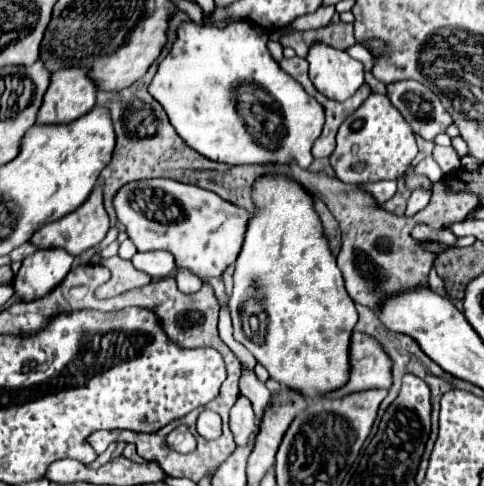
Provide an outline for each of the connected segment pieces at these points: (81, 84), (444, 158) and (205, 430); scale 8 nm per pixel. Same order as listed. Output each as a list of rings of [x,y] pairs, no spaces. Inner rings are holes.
[[[61,69],[51,75],[51,83],[35,123],[71,123],[93,109],[95,95],[97,87],[87,77],[85,69]]]
[[[435,145],[435,149],[433,149],[433,159],[439,163],[439,167],[443,169],[443,173],[449,173],[449,171],[461,167],[461,159],[459,159],[459,155],[455,153],[453,147]]]
[[[203,411],[197,419],[197,431],[205,439],[219,439],[221,435],[221,417],[215,411]]]

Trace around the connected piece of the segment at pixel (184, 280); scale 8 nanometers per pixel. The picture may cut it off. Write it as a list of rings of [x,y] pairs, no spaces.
[[[179,267],[177,269],[177,275],[175,275],[175,279],[177,279],[177,285],[179,285],[179,289],[183,291],[183,293],[195,293],[197,291],[197,287],[199,285],[195,285],[195,279],[199,279],[197,275],[193,275],[189,269],[183,269],[183,267]]]

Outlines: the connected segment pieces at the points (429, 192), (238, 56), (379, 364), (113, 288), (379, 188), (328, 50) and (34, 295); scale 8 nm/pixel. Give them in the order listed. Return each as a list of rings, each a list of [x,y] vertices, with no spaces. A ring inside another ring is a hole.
[[[429,185],[429,187],[415,187],[413,193],[411,193],[411,199],[409,199],[405,215],[415,215],[417,211],[421,211],[431,201],[431,197],[433,197],[433,185]]]
[[[183,21],[177,27],[177,39],[171,45],[171,51],[167,57],[159,63],[157,73],[149,85],[149,93],[163,105],[171,125],[179,133],[181,139],[189,147],[193,147],[197,153],[205,155],[207,159],[227,163],[227,165],[243,165],[243,163],[289,163],[295,159],[301,167],[309,167],[313,161],[311,145],[319,137],[321,127],[325,123],[321,105],[301,89],[293,77],[289,77],[279,63],[271,57],[267,49],[269,33],[261,29],[259,25],[253,25],[251,21],[235,21],[229,23],[223,29],[207,29],[203,25],[197,25],[195,21]],[[243,83],[257,83],[261,85],[279,105],[277,113],[269,113],[263,127],[257,129],[255,135],[251,135],[243,123],[243,119],[237,113],[237,99],[233,95],[233,89]]]
[[[353,331],[349,363],[351,363],[349,381],[341,389],[325,393],[323,399],[337,399],[365,389],[391,387],[391,361],[385,355],[383,347],[373,337]]]
[[[111,257],[111,259],[103,259],[101,263],[111,269],[113,277],[105,285],[101,285],[101,289],[97,289],[97,297],[113,297],[113,295],[129,291],[133,287],[143,287],[151,281],[151,277],[147,273],[135,269],[133,263],[127,259]]]
[[[397,181],[367,183],[365,189],[367,189],[369,193],[373,193],[373,197],[375,197],[377,203],[385,203],[385,201],[389,201],[389,199],[395,195],[395,191],[397,191]]]
[[[313,43],[309,53],[309,79],[319,93],[333,101],[349,99],[363,85],[363,63],[341,49],[325,43]]]
[[[63,249],[35,251],[29,255],[19,273],[15,275],[13,287],[21,301],[35,301],[49,295],[57,283],[61,283],[71,271],[75,257]]]

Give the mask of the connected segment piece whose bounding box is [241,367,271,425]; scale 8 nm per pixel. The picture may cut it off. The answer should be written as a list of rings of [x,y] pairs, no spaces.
[[[243,367],[241,369],[241,395],[245,395],[255,409],[255,425],[261,419],[261,413],[265,411],[265,405],[271,397],[271,391],[265,387],[265,383],[261,383],[257,379],[257,373],[253,369]]]

